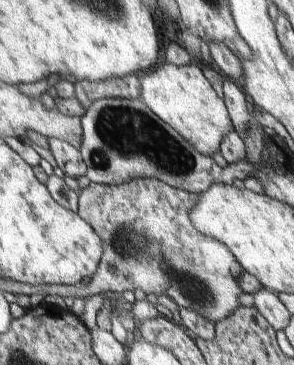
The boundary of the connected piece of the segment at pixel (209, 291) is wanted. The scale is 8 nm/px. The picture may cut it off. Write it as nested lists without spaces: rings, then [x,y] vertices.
[[[134,178],[120,185],[90,183],[82,189],[78,194],[78,213],[100,235],[105,250],[89,294],[103,296],[104,292],[111,291],[134,293],[138,288],[144,294],[169,296],[180,308],[199,312],[213,324],[225,320],[237,308],[243,308],[239,303],[239,295],[245,292],[237,284],[245,268],[229,250],[229,246],[217,238],[204,235],[194,226],[191,210],[197,202],[199,194],[172,187],[157,178]]]

